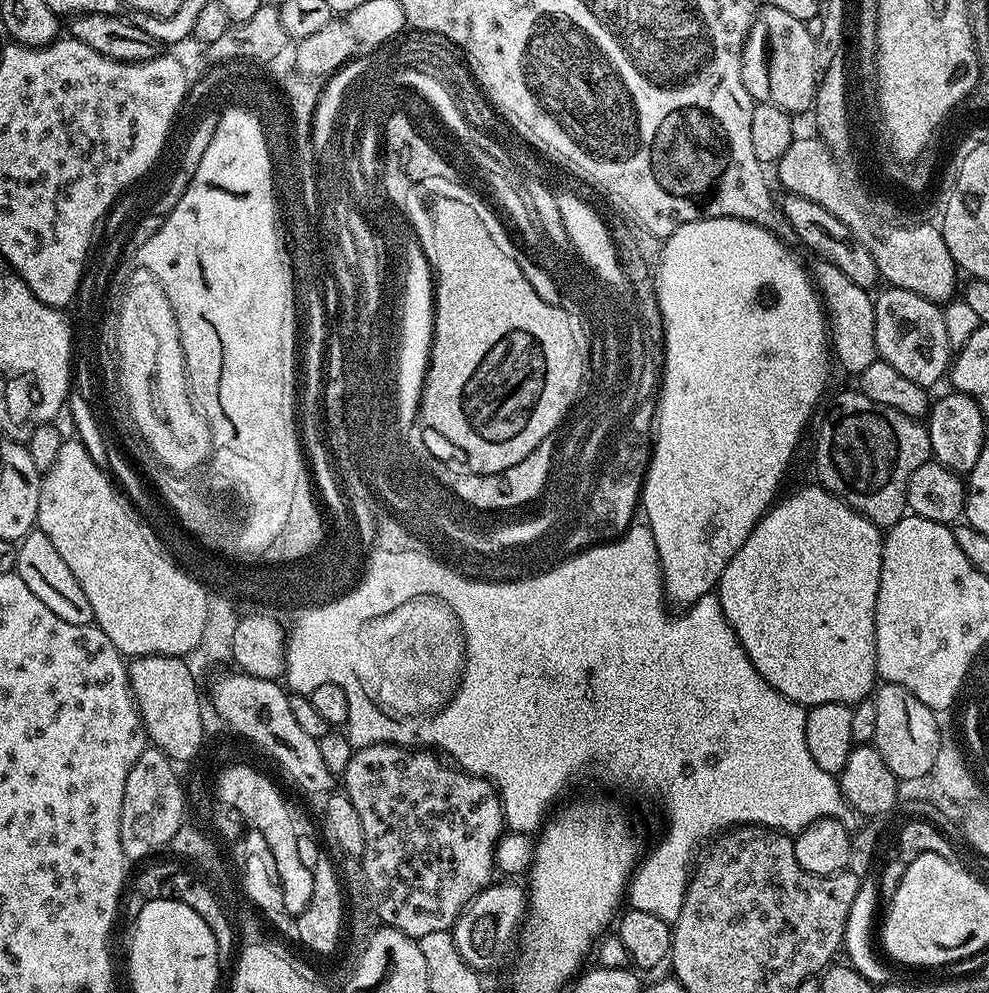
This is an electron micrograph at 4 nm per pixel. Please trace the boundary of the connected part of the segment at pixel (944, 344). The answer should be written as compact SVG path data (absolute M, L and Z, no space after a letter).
M891 286L883 290L874 300L877 355L910 382L931 388L943 374L945 377L952 361L943 309L913 291Z

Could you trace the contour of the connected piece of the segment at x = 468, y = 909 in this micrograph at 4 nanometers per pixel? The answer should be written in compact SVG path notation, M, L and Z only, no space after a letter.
M493 882L483 888L462 911L450 931L458 954L476 972L484 974L487 968L496 968L504 960L512 939L517 939L528 907L525 889L516 882Z

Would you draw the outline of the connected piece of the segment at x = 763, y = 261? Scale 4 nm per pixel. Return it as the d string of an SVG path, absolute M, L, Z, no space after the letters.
M714 218L713 220L695 220L689 224L681 224L678 230L674 230L672 236L664 240L664 249L662 250L661 262L654 268L656 278L656 294L657 302L660 303L661 318L663 320L663 367L662 367L662 387L658 392L658 411L654 421L654 447L652 449L652 458L648 461L648 470L644 478L644 487L642 489L642 512L648 515L646 519L646 527L654 534L654 546L658 546L658 558L660 559L660 571L664 577L664 594L669 605L684 604L683 606L691 606L698 602L698 598L709 595L719 585L722 574L726 570L726 566L730 562L730 558L734 558L734 554L738 554L738 550L742 546L742 542L746 542L746 538L750 538L750 534L754 530L754 526L765 512L772 507L777 499L776 491L780 488L780 483L784 480L784 475L788 472L788 467L792 464L792 455L796 452L796 447L800 444L800 435L804 432L804 427L808 424L808 419L812 416L812 411L816 408L816 403L824 396L824 391L828 388L828 375L834 369L834 356L830 351L830 325L822 303L822 297L816 291L815 283L810 275L807 267L796 261L796 256L787 248L785 241L777 236L775 232L771 232L769 228L763 228L757 224L751 224L745 220L735 220L734 218Z

